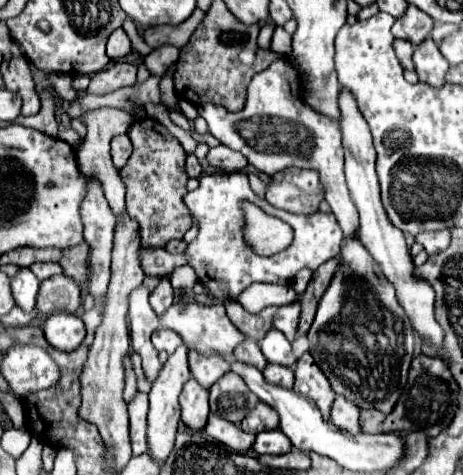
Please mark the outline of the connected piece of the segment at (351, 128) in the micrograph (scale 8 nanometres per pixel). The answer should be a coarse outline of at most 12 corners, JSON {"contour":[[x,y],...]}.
{"contour":[[339,93],[345,179],[359,241],[413,331],[441,349],[435,291],[415,273],[379,195],[375,147],[353,93]]}

